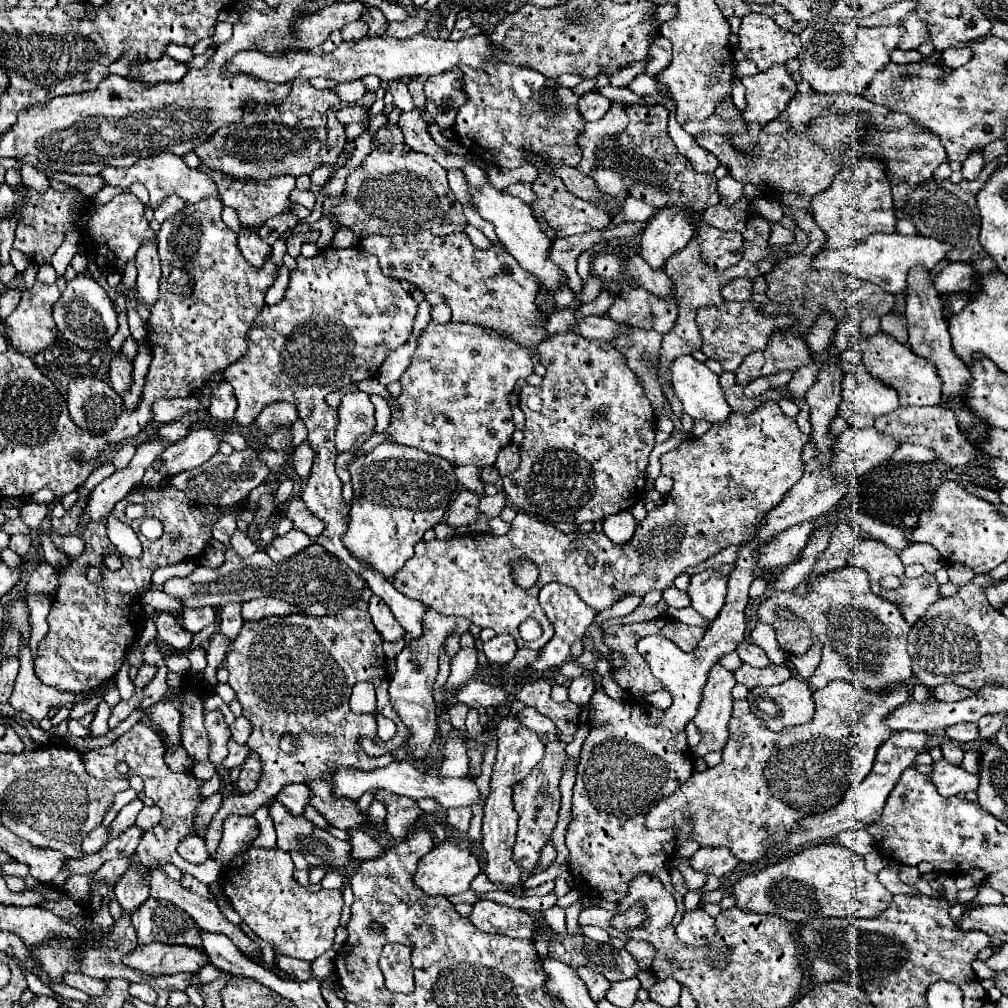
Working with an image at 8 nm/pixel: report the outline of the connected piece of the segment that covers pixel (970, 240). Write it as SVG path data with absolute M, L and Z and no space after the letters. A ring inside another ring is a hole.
M996 160L988 162L984 166L984 170L980 172L978 180L974 180L974 182L962 180L960 184L952 184L950 180L946 180L942 184L936 184L934 180L930 180L926 186L918 186L918 190L914 190L908 198L906 210L912 212L912 222L920 230L920 234L936 238L940 242L948 242L952 246L950 252L946 254L946 258L950 262L958 262L958 260L976 262L976 260L988 256L978 242L980 214L978 214L978 206L976 206L976 194L988 182L988 178L992 176L992 172L996 168L998 168Z

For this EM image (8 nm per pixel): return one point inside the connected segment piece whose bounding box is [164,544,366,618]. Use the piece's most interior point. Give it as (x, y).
(317, 582)

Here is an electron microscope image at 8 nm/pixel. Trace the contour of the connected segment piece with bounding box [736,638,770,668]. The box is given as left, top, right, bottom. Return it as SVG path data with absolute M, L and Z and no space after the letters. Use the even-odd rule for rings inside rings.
M742 640L742 644L736 648L736 652L738 652L738 656L740 656L740 660L744 662L744 664L750 664L750 666L754 666L754 668L766 668L768 664L770 664L770 660L768 660L768 656L766 656L766 652L762 650L762 648L758 648L758 646L754 646L750 640Z

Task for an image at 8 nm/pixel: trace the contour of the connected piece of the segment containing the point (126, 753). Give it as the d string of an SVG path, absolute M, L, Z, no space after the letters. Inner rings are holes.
M134 724L126 734L122 734L112 746L108 748L96 748L96 750L82 750L82 760L86 764L86 770L96 776L96 778L102 778L102 780L108 780L108 778L130 778L130 776L140 776L144 781L144 794L146 797L152 798L154 804L162 810L162 820L150 828L148 832L144 832L140 844L138 844L138 850L136 854L132 856L132 864L130 868L126 870L126 874L122 874L122 878L118 878L116 882L116 898L120 902L120 906L126 910L126 912L134 912L142 902L148 900L150 896L150 884L144 880L144 876L140 874L142 870L154 870L154 868L160 868L162 862L170 862L174 864L180 872L186 872L186 874L192 874L196 876L200 882L204 884L212 884L218 876L220 876L220 866L216 862L204 862L200 866L196 864L190 864L186 862L184 858L180 858L178 854L178 844L194 834L194 816L196 816L196 808L202 804L202 796L200 796L200 788L202 788L202 780L196 778L192 772L172 772L166 762L164 762L164 744L160 740L160 736L144 726L144 724ZM118 762L126 762L130 766L130 770L122 776L118 774L116 770L116 764Z

